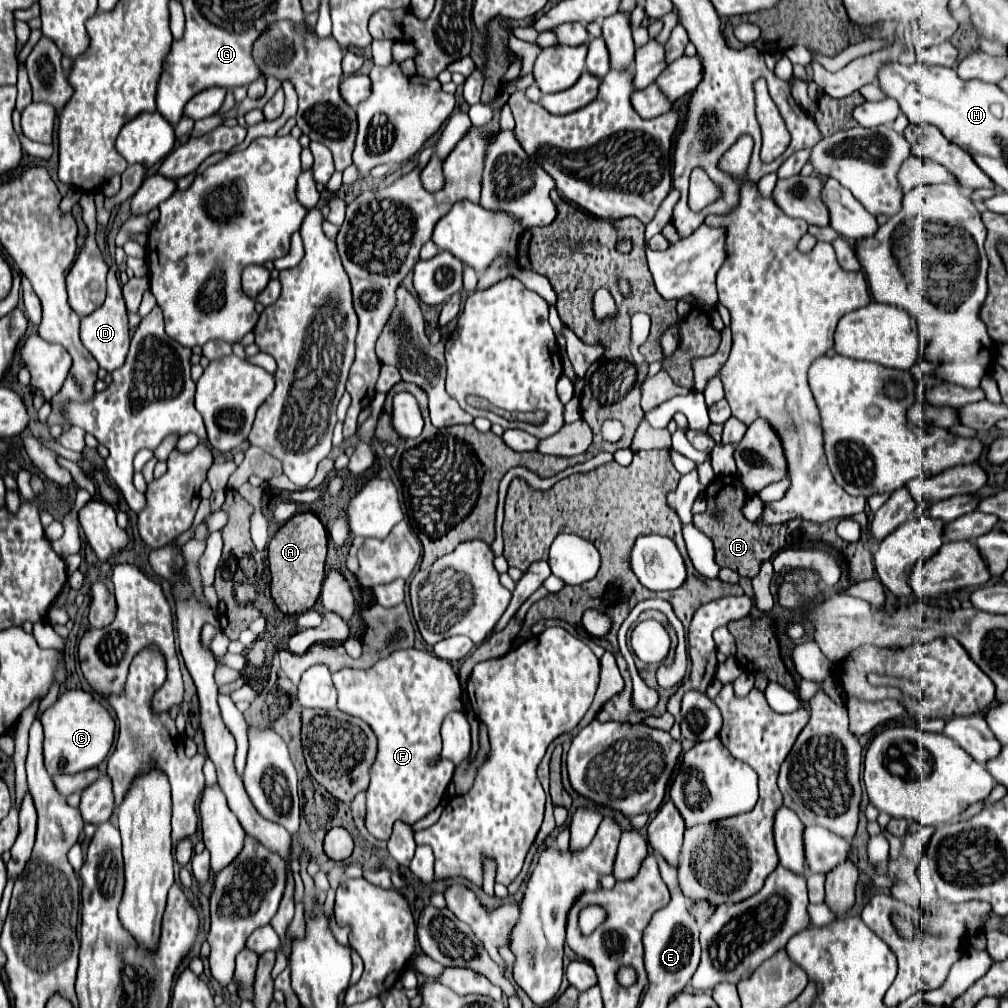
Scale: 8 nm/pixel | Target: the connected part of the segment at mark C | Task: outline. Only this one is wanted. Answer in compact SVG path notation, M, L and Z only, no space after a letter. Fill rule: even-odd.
M66 690L40 716L44 728L44 766L50 776L76 774L96 768L110 752L114 742L114 720L108 710L84 690Z

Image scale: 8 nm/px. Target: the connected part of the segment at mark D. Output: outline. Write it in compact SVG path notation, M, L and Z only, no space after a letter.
M114 272L108 274L106 302L96 312L82 318L80 338L82 338L82 344L88 348L88 352L96 358L100 368L104 368L106 372L114 372L124 364L128 344L130 344L130 334L128 334L128 316L126 316L126 306L124 306L124 298L122 298L122 286L116 280Z

